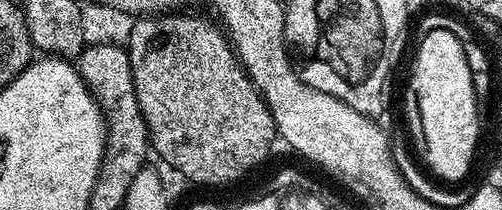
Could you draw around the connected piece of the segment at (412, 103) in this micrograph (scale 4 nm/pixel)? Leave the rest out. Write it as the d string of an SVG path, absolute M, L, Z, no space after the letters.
M448 29L430 30L419 37L416 57L412 60L412 73L408 76L408 89L404 92L404 116L408 119L408 132L420 160L436 176L444 180L460 180L472 168L472 155L480 140L480 112L466 54L465 41Z

